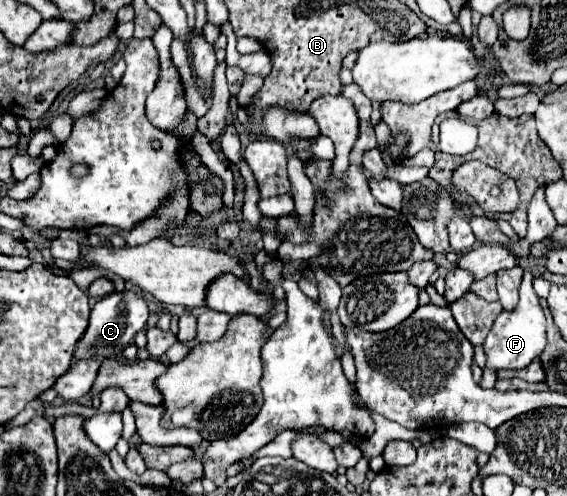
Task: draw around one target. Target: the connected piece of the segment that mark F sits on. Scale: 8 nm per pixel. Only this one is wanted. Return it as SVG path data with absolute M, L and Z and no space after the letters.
M526 270L522 286L520 286L518 306L514 306L514 310L502 310L488 332L488 338L484 342L486 366L484 366L484 374L478 382L482 388L494 386L498 370L526 368L546 348L546 318L544 318L544 310L540 306L540 298L536 296L536 292L532 288L532 278L534 278L534 274L530 270Z

